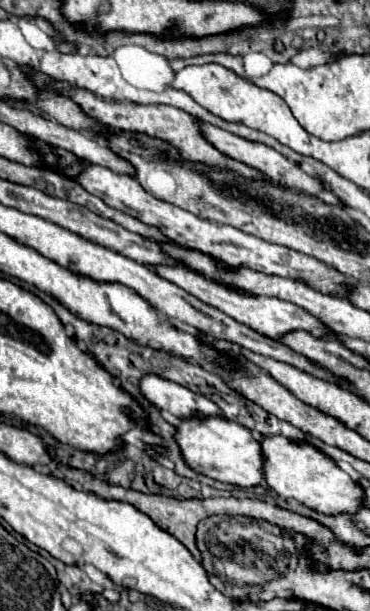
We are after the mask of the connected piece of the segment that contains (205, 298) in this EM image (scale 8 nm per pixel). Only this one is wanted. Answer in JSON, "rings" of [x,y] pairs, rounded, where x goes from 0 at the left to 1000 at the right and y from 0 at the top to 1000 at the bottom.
{"rings":[[[403,435],[403,439],[424,442],[424,448],[435,448],[435,455],[457,455],[457,462],[489,468],[495,475],[511,475],[511,481],[532,481],[532,488],[543,488],[543,494],[565,494],[565,501],[586,501],[586,507],[608,507],[608,514],[619,514],[624,520],[641,520],[641,527],[662,527],[662,534],[684,534],[684,540],[695,540],[700,547],[716,547],[727,553],[749,553],[786,540],[824,540],[857,553],[884,553],[884,556],[905,553],[905,547],[884,543],[884,534],[873,527],[862,527],[835,511],[824,511],[819,504],[808,504],[786,494],[770,494],[754,488],[646,481],[646,478],[608,471],[500,435]]]}

